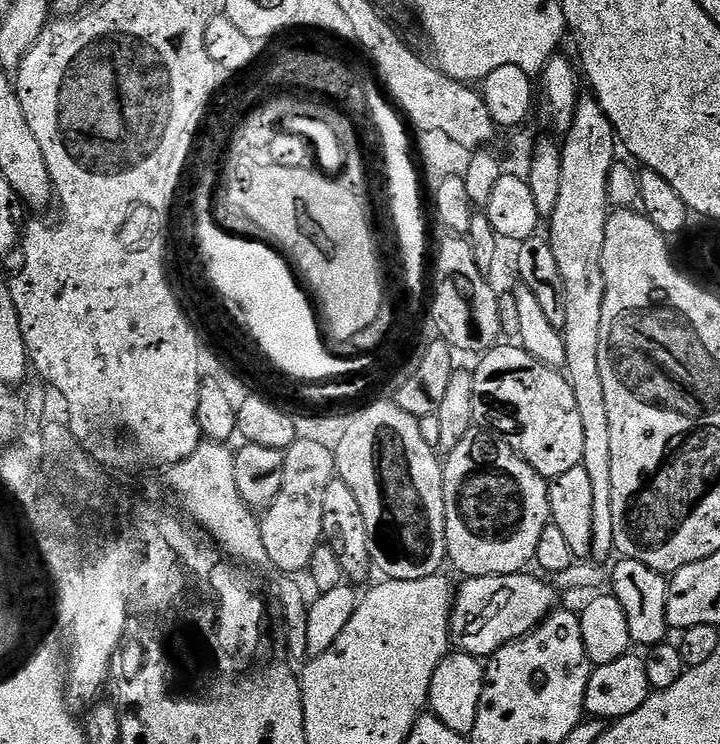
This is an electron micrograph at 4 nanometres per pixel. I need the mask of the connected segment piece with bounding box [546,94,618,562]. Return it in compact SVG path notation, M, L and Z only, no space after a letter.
M590 94L581 95L578 99L575 114L567 128L568 133L560 144L562 182L558 186L558 202L550 217L552 233L547 233L546 239L552 245L554 262L558 264L558 274L562 274L564 283L563 367L568 368L566 379L574 390L574 402L578 404L578 414L582 418L582 467L586 474L590 474L590 487L594 490L590 556L593 561L608 562L614 556L614 510L610 506L610 438L602 380L598 374L598 330L604 297L600 250L610 215L609 209L605 209L610 202L608 175L612 173L617 159L618 141L612 124Z

